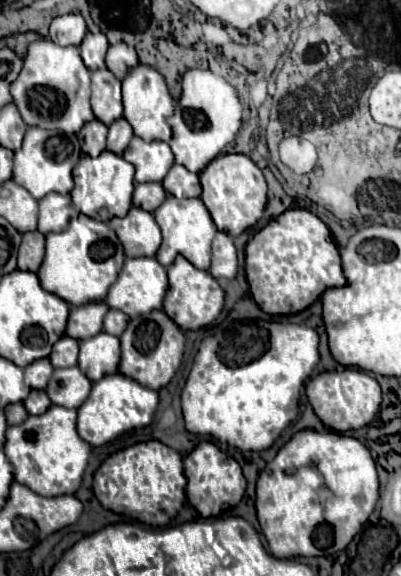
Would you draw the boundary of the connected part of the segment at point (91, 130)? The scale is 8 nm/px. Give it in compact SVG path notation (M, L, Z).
M98 119L84 125L84 129L78 133L82 151L90 157L98 157L106 149L106 135L108 135L108 127Z

